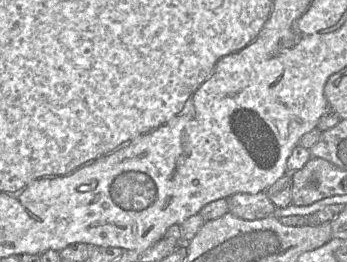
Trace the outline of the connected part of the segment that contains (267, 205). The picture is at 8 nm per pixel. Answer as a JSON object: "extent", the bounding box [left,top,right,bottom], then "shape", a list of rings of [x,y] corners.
{"extent":[226,191,275,220],"shape":[[[262,191],[256,194],[236,193],[226,198],[228,212],[244,220],[267,218],[275,214],[275,205]]]}

